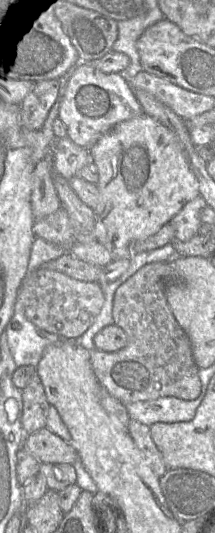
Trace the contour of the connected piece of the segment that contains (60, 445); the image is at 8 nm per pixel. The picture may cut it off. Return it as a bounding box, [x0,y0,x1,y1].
[22,428,78,464]

